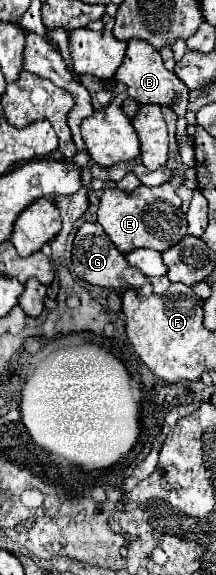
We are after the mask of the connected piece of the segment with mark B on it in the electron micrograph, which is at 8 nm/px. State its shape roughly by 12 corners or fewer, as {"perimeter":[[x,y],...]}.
{"perimeter":[[130,39],[116,81],[138,103],[174,105],[176,141],[194,167],[190,90],[144,39]]}

